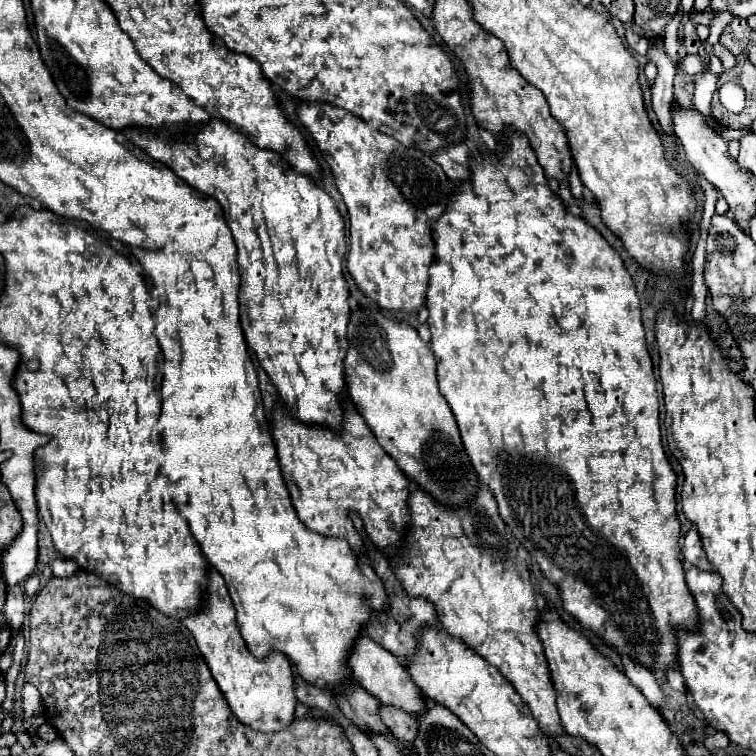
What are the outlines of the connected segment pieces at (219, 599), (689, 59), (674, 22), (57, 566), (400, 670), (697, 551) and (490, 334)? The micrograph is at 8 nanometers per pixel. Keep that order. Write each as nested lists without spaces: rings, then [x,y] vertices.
[[[209,567],[209,589],[207,589],[207,605],[191,617],[183,619],[183,625],[193,633],[199,651],[203,653],[219,689],[223,691],[233,715],[247,727],[263,733],[277,733],[291,725],[295,719],[295,675],[291,663],[281,653],[273,653],[265,661],[255,659],[235,621],[235,607],[227,593],[223,577]]]
[[[685,55],[685,57],[681,59],[681,69],[683,69],[685,73],[689,73],[689,75],[699,73],[701,67],[703,67],[703,65],[701,65],[701,61],[699,61],[697,55]]]
[[[681,9],[673,15],[673,19],[665,25],[665,51],[667,51],[667,55],[679,65],[679,59],[685,55],[685,49],[683,49],[683,45],[677,41],[677,27],[679,27],[679,23],[681,23]]]
[[[55,559],[49,565],[51,565],[51,571],[53,571],[55,577],[69,577],[69,575],[73,575],[79,569],[77,563],[67,561],[67,559]]]
[[[363,635],[357,639],[357,645],[349,657],[349,665],[353,669],[353,679],[361,683],[361,687],[367,689],[371,695],[379,697],[383,705],[395,705],[397,709],[411,713],[411,717],[421,717],[429,709],[423,691],[411,681],[405,665],[397,657],[393,657],[393,653],[387,653],[387,649],[371,641],[371,637]]]
[[[691,527],[685,535],[685,545],[683,545],[683,557],[685,563],[691,567],[697,567],[701,571],[711,571],[711,563],[705,557],[705,551],[701,547],[701,539],[695,527]]]
[[[511,133],[507,143],[509,147],[499,155],[499,161],[485,157],[481,163],[471,165],[471,179],[455,189],[455,195],[451,195],[443,217],[433,225],[435,263],[429,267],[431,279],[427,289],[427,311],[431,349],[437,359],[439,389],[457,419],[465,451],[479,479],[493,491],[499,503],[499,513],[511,527],[513,535],[537,561],[543,575],[557,587],[563,609],[575,617],[583,629],[593,631],[619,655],[627,655],[649,671],[665,675],[671,669],[679,669],[677,655],[671,655],[677,653],[677,631],[697,629],[699,611],[691,591],[687,589],[683,561],[679,559],[681,523],[675,507],[677,475],[667,461],[661,441],[659,399],[653,365],[645,343],[639,297],[621,255],[593,225],[581,217],[571,215],[563,207],[561,199],[551,191],[543,167],[529,147],[529,141],[519,133]]]

